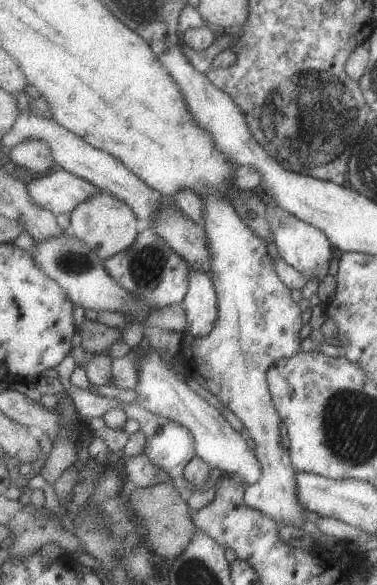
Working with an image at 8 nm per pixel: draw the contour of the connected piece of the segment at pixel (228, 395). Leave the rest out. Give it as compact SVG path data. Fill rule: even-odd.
M215 196L211 197L203 197L206 202L205 214L206 214L206 233L208 234L210 240L210 251L213 253L212 258L212 279L214 280L214 285L216 286L216 291L218 292L219 299L219 318L217 319L217 324L215 330L212 330L209 333L209 336L204 337L196 337L192 334L185 334L184 342L183 342L183 357L184 360L186 358L194 358L195 364L197 368L186 369L187 373L194 377L203 388L208 390L211 394L213 394L219 402L223 405L227 406L242 422L243 425L249 430L249 434L254 439L256 443L256 450L258 459L260 460L262 466L262 477L259 479L259 482L255 484L247 485L246 492L244 494L245 502L264 512L266 515L272 516L280 526L291 525L292 524L301 524L301 522L305 522L305 512L309 512L306 510L304 505L299 502L297 496L297 481L296 474L298 473L298 469L293 466L292 456L290 455L290 449L285 448L283 444L281 444L281 432L279 432L279 428L281 428L281 415L277 410L276 404L273 400L273 395L270 389L270 384L268 381L268 370L275 364L279 359L291 358L296 354L301 352L301 328L303 328L303 310L299 308L299 304L297 304L297 294L294 293L292 289L288 287L284 283L284 280L281 280L279 274L277 274L277 269L273 258L271 258L271 254L269 254L269 250L267 250L267 243L260 237L257 236L256 232L253 232L252 228L249 228L248 224L245 224L243 217L240 213L237 212L237 209L229 199L225 197L215 198Z

